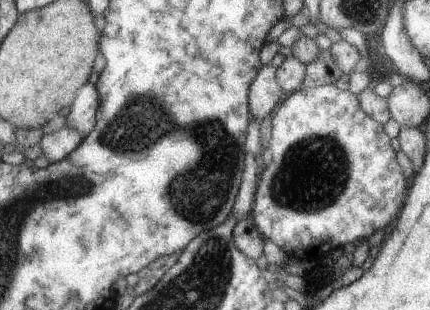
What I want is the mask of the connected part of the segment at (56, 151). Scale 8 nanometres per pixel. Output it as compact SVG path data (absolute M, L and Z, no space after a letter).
M65 126L57 132L45 134L39 143L44 151L43 154L50 162L55 163L65 159L70 152L76 150L83 140L82 133Z

